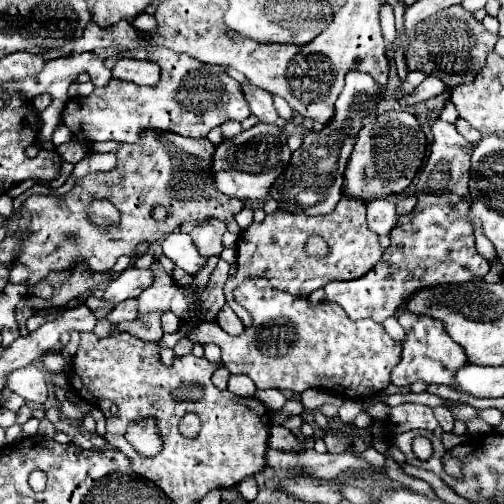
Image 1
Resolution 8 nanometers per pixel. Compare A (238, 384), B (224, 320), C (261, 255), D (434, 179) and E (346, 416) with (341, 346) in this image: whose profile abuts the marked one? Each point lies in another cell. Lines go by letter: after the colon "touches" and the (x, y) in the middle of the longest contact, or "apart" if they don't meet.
A: touches (247, 377)
B: touches (227, 331)
C: touches (270, 284)
D: touches (347, 314)
E: touches (353, 399)

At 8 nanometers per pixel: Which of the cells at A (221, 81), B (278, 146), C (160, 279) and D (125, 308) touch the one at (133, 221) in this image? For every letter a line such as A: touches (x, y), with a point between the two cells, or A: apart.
A: touches (162, 130)
B: touches (214, 183)
C: apart
D: apart

